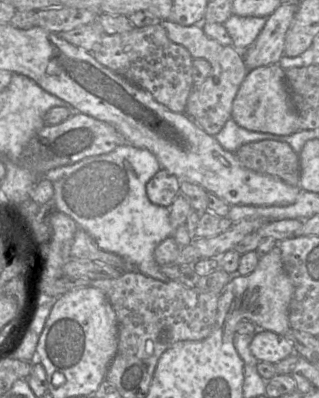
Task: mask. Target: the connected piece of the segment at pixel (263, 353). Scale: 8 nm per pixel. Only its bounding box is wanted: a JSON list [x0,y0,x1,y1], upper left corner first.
[250,330,295,364]

